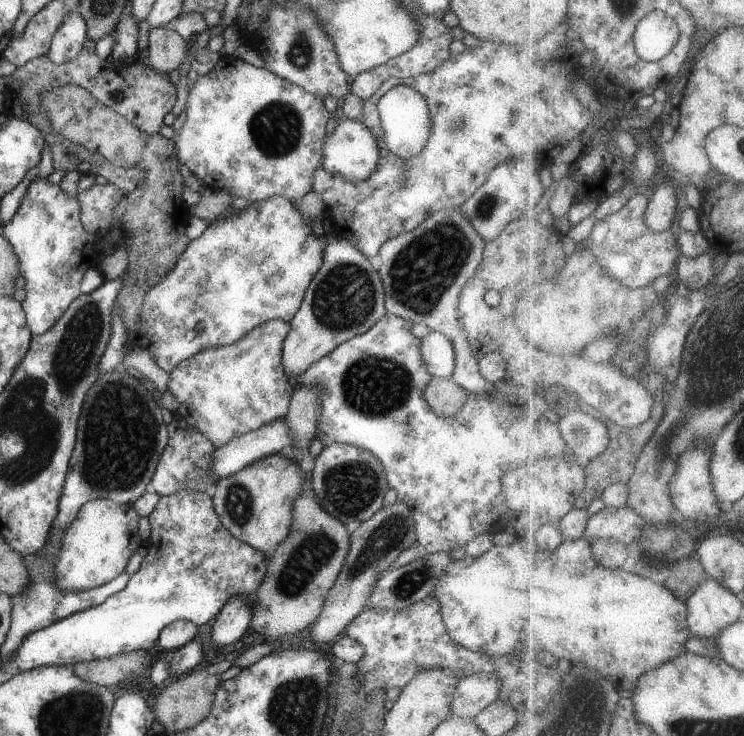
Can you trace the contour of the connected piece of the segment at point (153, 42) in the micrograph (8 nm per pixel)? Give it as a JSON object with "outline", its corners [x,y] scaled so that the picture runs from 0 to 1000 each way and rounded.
{"outline":[[[226,35],[203,38],[199,57],[202,77],[196,86],[218,102],[226,103],[250,82],[254,65],[251,54]]]}

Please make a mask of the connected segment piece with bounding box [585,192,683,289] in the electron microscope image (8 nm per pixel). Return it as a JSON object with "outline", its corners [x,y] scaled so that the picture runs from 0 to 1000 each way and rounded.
{"outline":[[[863,261],[849,268],[833,288],[808,299],[786,333],[825,375],[847,391],[874,390],[895,374],[909,372],[918,346],[915,329],[902,314],[882,315],[868,299],[875,268]]]}

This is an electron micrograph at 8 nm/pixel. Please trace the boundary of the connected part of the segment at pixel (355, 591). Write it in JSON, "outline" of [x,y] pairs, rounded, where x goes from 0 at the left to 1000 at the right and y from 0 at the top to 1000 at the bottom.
{"outline":[[[534,679],[528,686],[513,689],[469,726],[469,749],[462,769],[454,779],[449,796],[440,804],[434,827],[417,855],[419,870],[444,872],[462,853],[470,851],[477,837],[493,826],[492,817],[511,779],[522,774],[524,766],[540,753],[542,747],[558,739],[560,734],[558,713],[552,690]]]}

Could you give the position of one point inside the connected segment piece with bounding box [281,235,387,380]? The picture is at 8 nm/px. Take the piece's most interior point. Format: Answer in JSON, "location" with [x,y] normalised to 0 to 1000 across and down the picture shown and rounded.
{"location":[465,404]}

